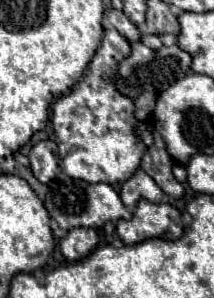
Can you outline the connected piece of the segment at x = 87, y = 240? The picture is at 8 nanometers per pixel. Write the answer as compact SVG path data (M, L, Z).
M73 228L73 230L69 230L69 234L65 238L61 238L59 248L69 262L75 262L75 260L81 260L87 254L91 254L98 243L99 235L96 229Z

